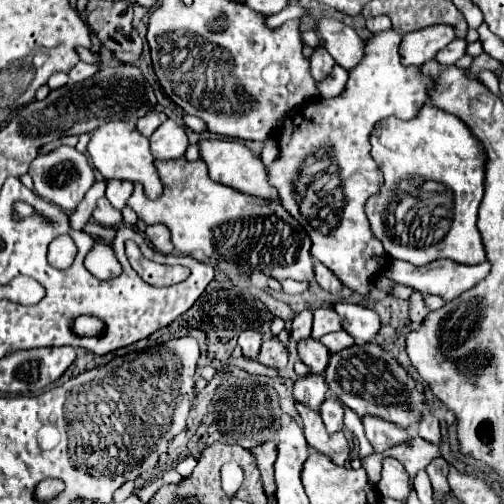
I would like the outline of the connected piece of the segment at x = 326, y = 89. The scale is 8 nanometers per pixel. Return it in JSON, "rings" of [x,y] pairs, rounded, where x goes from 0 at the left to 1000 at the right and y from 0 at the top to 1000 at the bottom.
{"rings":[[[663,129],[663,141],[639,165],[627,165],[627,173],[639,192],[663,192],[679,185],[687,161],[690,161],[690,141],[683,133]]]}

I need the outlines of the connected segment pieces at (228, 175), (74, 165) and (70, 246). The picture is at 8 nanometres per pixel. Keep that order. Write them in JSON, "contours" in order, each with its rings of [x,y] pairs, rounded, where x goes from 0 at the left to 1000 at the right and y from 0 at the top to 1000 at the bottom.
{"contours":[[[[405,276],[393,284],[397,292],[397,312],[413,327],[417,351],[429,363],[456,367],[488,387],[508,387],[508,391],[528,391],[528,395],[552,395],[548,375],[532,363],[528,331],[520,327],[516,312],[508,312],[488,288],[472,280],[444,280],[444,276]]],[[[115,292],[91,308],[75,308],[67,323],[60,323],[60,351],[67,355],[67,383],[83,395],[123,411],[127,419],[147,419],[151,407],[163,399],[167,383],[187,363],[187,339],[175,327],[167,304],[155,304],[147,292]]],[[[111,470],[95,490],[95,518],[111,534],[131,534],[151,506],[151,486],[139,470]]]]}

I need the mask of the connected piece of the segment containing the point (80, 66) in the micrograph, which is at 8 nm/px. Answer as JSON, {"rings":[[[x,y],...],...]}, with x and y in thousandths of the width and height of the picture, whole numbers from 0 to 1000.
{"rings":[[[159,121],[159,125],[151,125],[151,133],[135,145],[135,153],[139,153],[139,161],[167,161],[167,157],[175,157],[179,149],[187,149],[194,141],[194,133],[190,129],[179,129],[179,125],[167,125],[167,121]]]}

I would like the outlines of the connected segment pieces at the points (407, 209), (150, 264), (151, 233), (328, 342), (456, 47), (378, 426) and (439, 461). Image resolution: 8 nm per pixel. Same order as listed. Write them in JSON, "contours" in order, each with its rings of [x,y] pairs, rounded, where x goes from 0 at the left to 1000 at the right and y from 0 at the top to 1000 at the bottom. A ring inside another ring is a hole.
{"contours":[[[[841,208],[813,240],[770,232],[734,268],[738,315],[762,343],[762,371],[726,399],[726,431],[742,470],[758,478],[766,502],[821,526],[845,526],[861,514],[893,514],[917,526],[944,526],[964,514],[952,458],[944,450],[948,407],[960,387],[960,304],[933,256],[901,228],[861,208]],[[774,419],[786,427],[774,431]]],[[[250,478],[250,506],[262,526],[262,534],[298,565],[306,569],[329,569],[329,565],[349,565],[365,558],[377,546],[373,530],[361,526],[317,526],[306,518],[294,518],[282,510],[274,486],[266,478]]],[[[321,442],[290,450],[290,470],[298,474],[298,482],[317,502],[341,502],[345,498],[345,486],[337,482],[337,454],[333,450],[321,450]]],[[[675,653],[675,657],[663,657],[663,661],[643,665],[635,677],[651,688],[651,696],[655,696],[655,700],[671,700],[671,696],[679,696],[679,692],[687,692],[687,688],[702,685],[702,673],[698,673],[687,657],[679,657],[679,653]]],[[[901,77],[889,93],[881,93],[869,109],[865,109],[865,117],[873,121],[873,125],[905,125],[921,105],[925,105],[925,77]]],[[[722,823],[718,843],[722,843],[722,859],[746,899],[762,899],[786,883],[813,879],[813,871],[821,867],[810,851],[786,847],[782,839],[766,835],[766,831],[738,827],[738,823]]],[[[865,907],[849,919],[845,938],[853,942],[857,966],[861,966],[861,986],[877,990],[881,978],[889,978],[889,958],[885,958],[885,942],[889,942],[889,919],[877,907]]]]}

